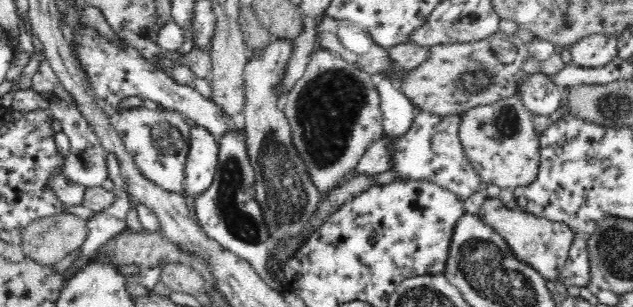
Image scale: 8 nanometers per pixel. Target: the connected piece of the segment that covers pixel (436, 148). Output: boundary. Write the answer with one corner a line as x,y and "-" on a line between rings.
417,110
411,129
405,135
390,137
393,139
393,160
390,169
397,174
397,180
426,180
455,193
461,200
480,191
481,177
467,160
459,140
461,119
461,115
440,116

